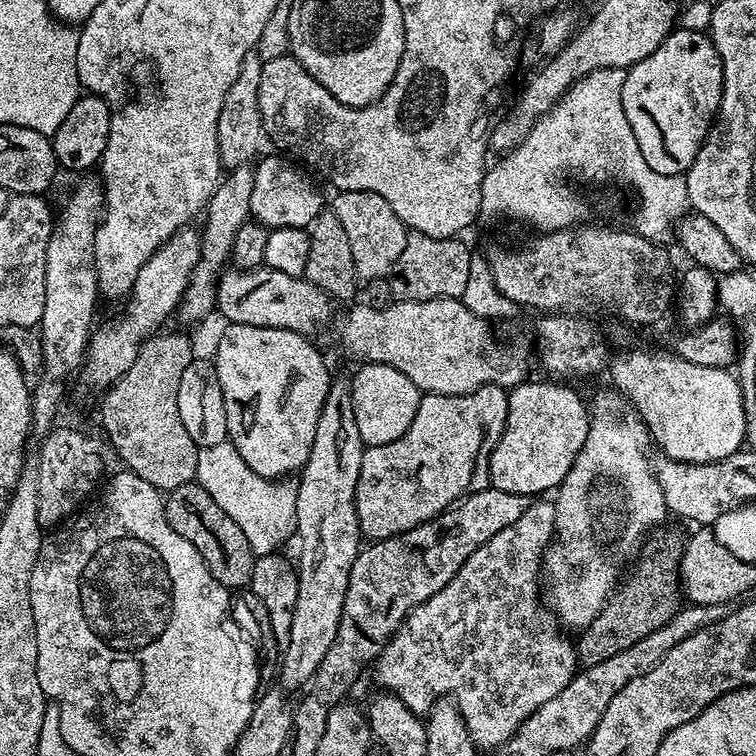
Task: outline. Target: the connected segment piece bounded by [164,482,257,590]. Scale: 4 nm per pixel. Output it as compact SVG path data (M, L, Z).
M195 482L183 484L175 488L173 492L167 493L164 501L164 513L174 530L190 542L201 554L214 578L223 588L235 590L235 588L247 589L252 582L254 574L254 562L257 555L253 552L250 542L246 542L246 534L238 527L238 522L206 494L206 490Z

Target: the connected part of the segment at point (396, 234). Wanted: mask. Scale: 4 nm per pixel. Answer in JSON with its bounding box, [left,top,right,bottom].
[331,192,409,280]

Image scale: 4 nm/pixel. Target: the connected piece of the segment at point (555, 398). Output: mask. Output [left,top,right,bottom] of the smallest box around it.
[488,378,590,498]

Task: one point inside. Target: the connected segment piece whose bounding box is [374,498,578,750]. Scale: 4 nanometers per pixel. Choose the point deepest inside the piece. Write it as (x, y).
(482, 641)

